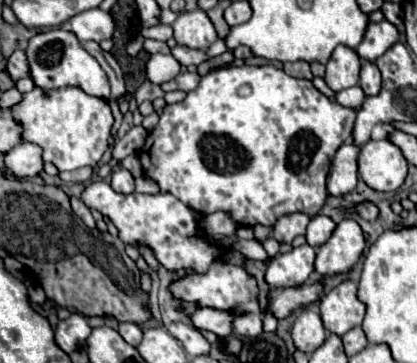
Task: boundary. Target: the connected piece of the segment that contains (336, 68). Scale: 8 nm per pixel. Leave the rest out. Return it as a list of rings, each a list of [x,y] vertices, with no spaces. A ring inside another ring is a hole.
[[[338,46],[326,64],[324,80],[334,92],[340,92],[356,86],[358,74],[360,74],[360,56],[356,54],[356,50],[348,46]]]

